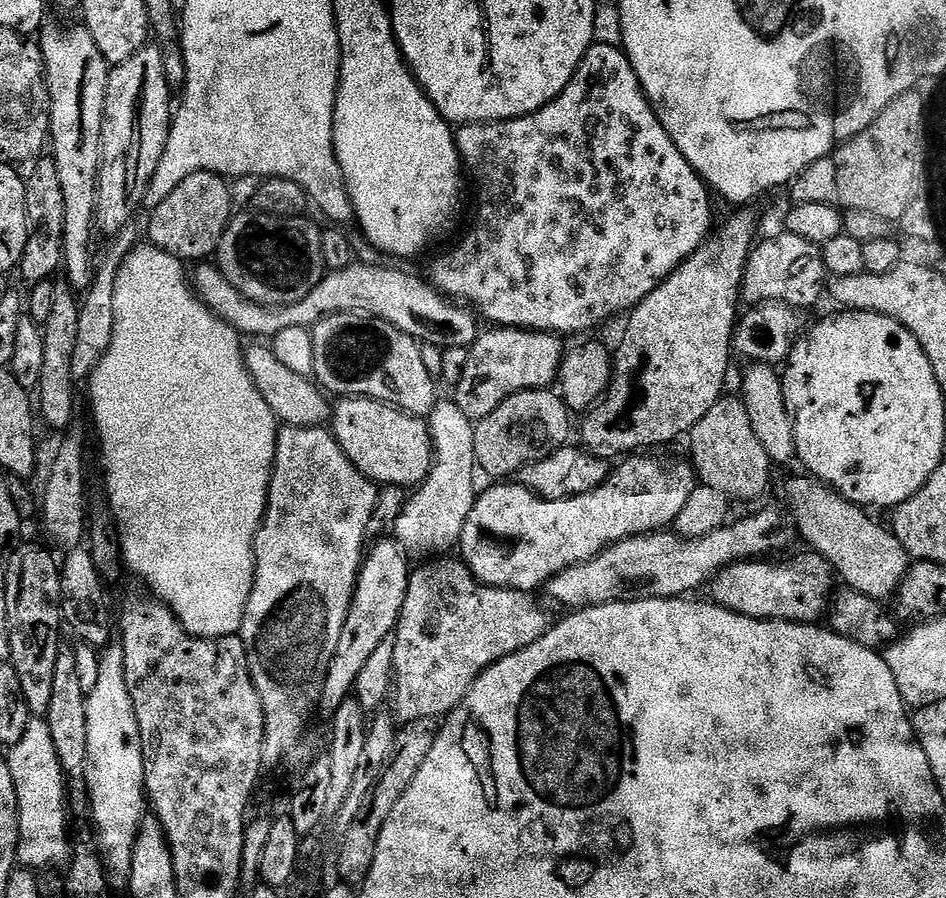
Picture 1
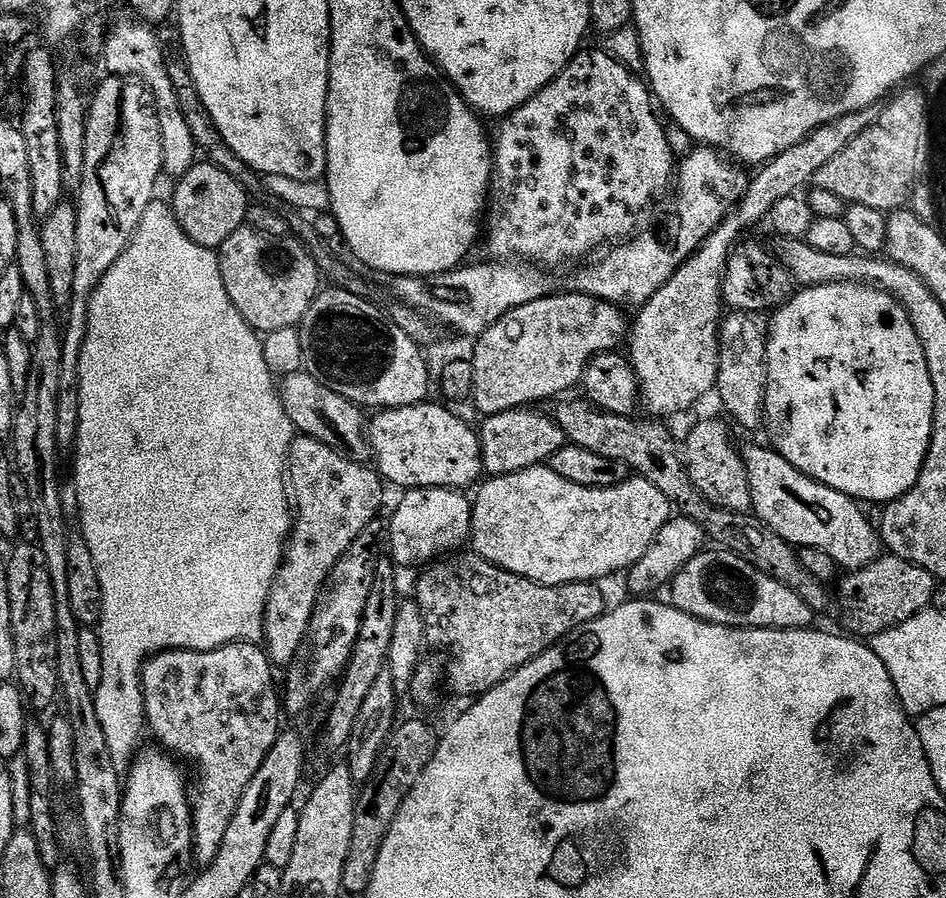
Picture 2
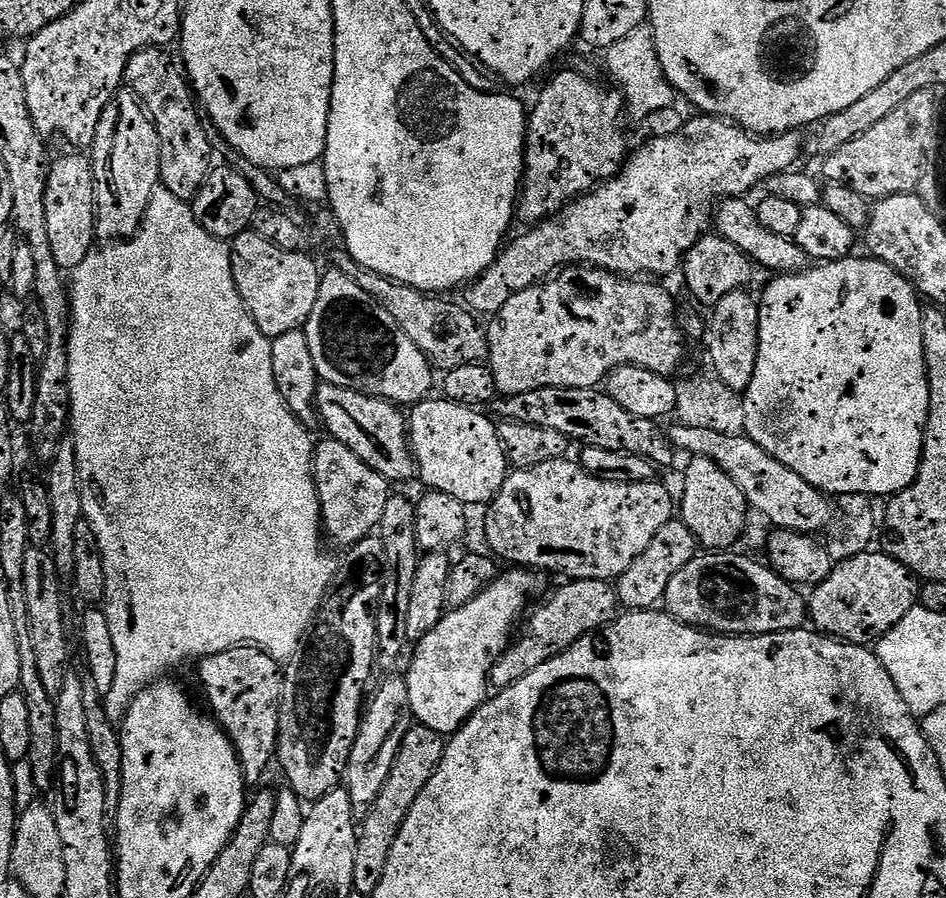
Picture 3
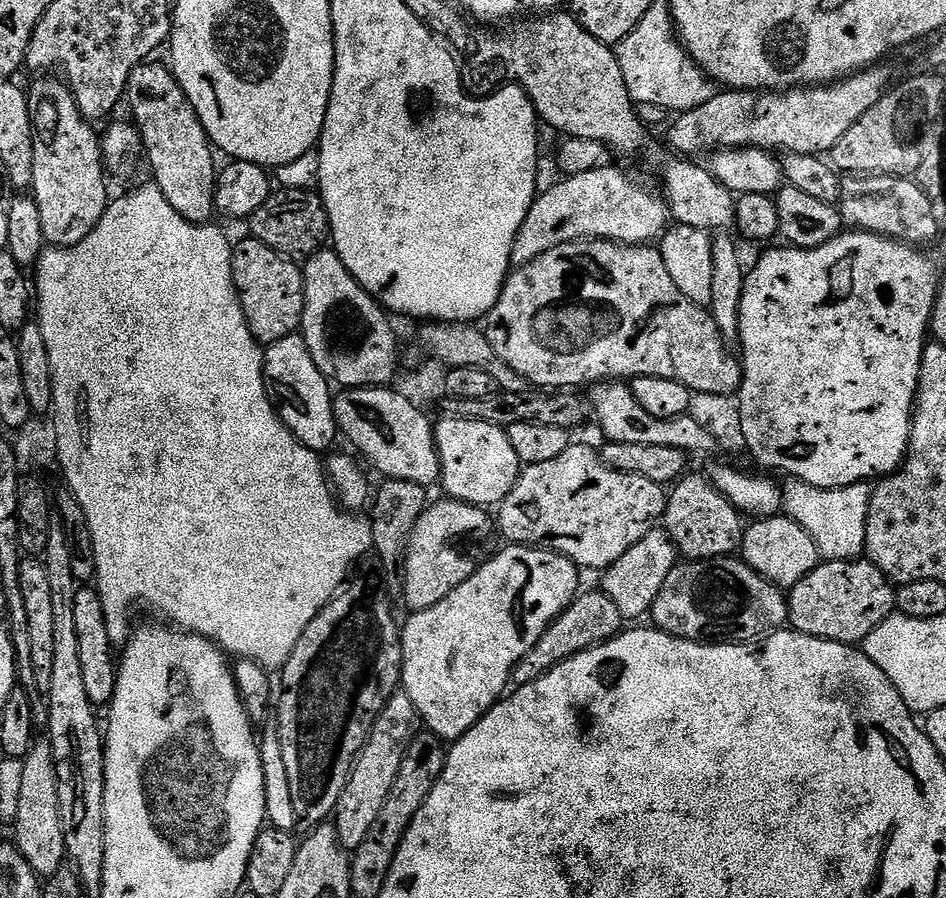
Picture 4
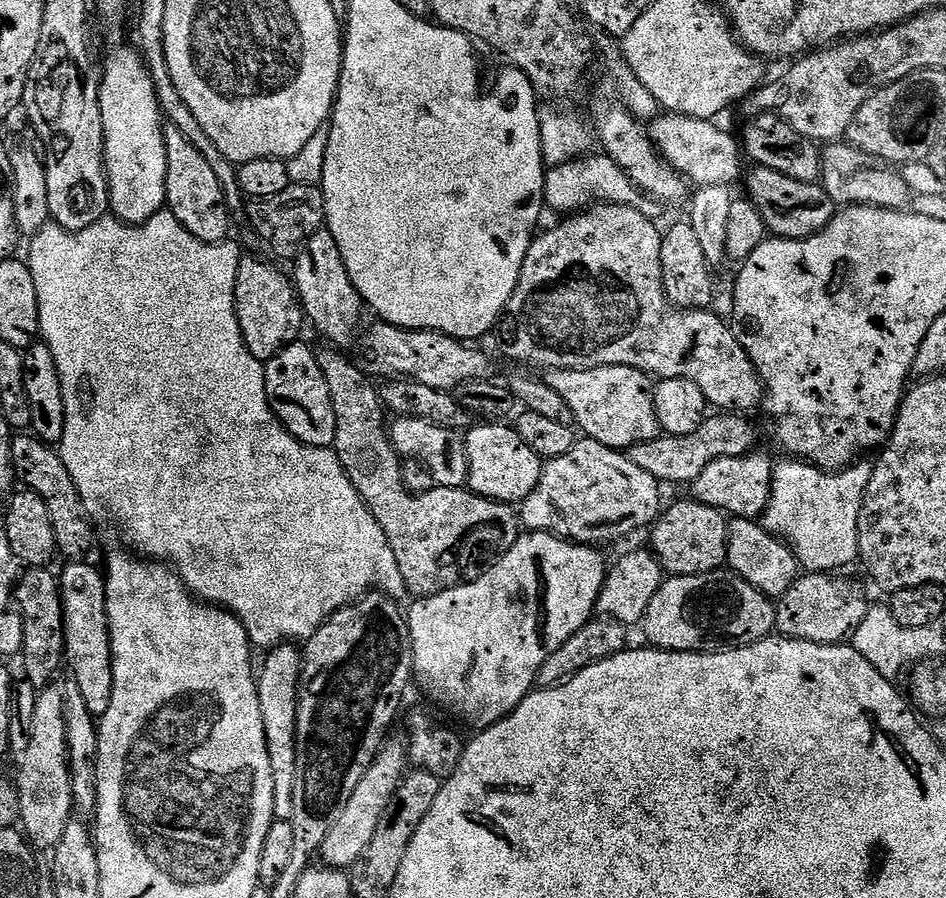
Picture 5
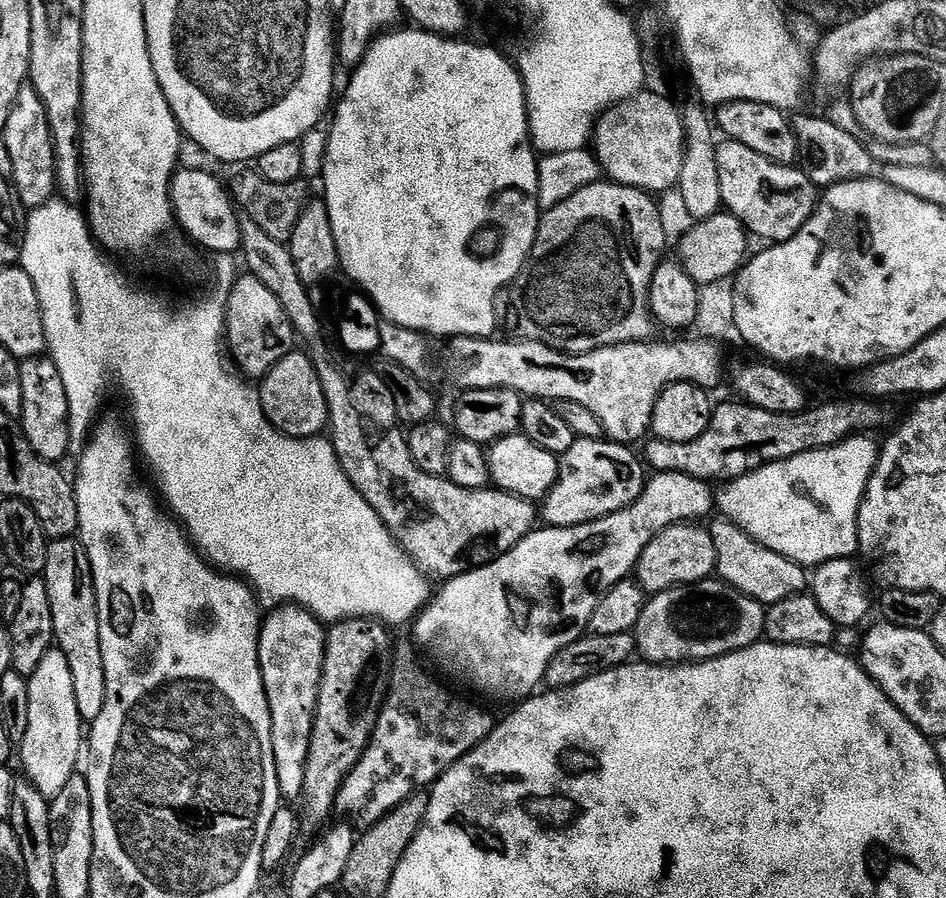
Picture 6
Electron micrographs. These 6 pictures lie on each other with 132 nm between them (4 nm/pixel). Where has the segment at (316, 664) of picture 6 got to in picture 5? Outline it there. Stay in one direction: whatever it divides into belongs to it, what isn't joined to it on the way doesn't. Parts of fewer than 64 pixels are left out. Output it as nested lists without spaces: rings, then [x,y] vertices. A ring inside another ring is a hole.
[[[295,643],[276,645],[267,653],[264,665],[259,665],[256,689],[258,702],[262,706],[262,726],[266,730],[266,746],[270,750],[270,770],[274,770],[274,810],[276,819],[291,820],[294,810],[294,774],[296,773],[296,699],[300,685],[300,662],[302,652]]]

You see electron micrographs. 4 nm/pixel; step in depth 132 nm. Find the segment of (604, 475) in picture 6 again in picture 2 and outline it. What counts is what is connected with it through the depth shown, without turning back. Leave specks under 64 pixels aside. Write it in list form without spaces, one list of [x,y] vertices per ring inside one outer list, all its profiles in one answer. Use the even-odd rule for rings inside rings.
[[[537,466],[535,468],[527,468],[521,472],[515,472],[514,474],[494,476],[485,479],[483,483],[479,485],[479,488],[480,493],[471,501],[472,529],[470,544],[476,547],[473,548],[475,555],[481,556],[484,560],[488,560],[495,568],[501,568],[510,574],[518,574],[522,578],[533,580],[546,586],[579,584],[581,582],[600,582],[603,581],[603,576],[608,576],[611,572],[621,571],[621,573],[623,573],[625,570],[630,569],[632,565],[636,564],[642,556],[650,550],[650,546],[655,542],[657,534],[666,526],[674,512],[673,505],[668,503],[668,499],[662,494],[662,490],[658,490],[658,486],[654,486],[649,480],[644,479],[644,477],[639,474],[633,475],[627,480],[622,480],[619,484],[615,484],[609,488],[591,488],[590,486],[578,486],[574,482],[562,478],[550,466]]]

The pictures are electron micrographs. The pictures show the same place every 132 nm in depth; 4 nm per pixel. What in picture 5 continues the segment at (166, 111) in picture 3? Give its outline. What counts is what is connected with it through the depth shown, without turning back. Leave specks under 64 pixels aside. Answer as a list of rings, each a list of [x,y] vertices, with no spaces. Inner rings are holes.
[[[171,126],[164,128],[164,142],[166,144],[166,208],[178,218],[178,222],[194,238],[202,242],[219,244],[227,241],[228,207],[224,201],[224,191],[218,182],[218,177],[214,175],[214,170],[210,170],[210,162],[194,150],[194,146],[184,143],[184,136],[178,129]]]

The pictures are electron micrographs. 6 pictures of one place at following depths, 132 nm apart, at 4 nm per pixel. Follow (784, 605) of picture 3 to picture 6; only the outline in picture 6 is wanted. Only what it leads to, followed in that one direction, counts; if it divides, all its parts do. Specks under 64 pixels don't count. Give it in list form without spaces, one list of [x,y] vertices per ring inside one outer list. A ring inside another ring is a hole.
[[[709,578],[699,584],[693,584],[691,586],[685,586],[682,588],[672,588],[668,592],[655,593],[645,603],[644,608],[641,611],[641,616],[638,618],[638,622],[634,629],[634,635],[636,637],[636,647],[639,655],[643,657],[647,663],[650,664],[695,664],[697,662],[703,662],[706,660],[713,660],[719,656],[725,656],[731,652],[737,652],[743,648],[749,648],[752,644],[761,643],[762,637],[766,632],[766,608],[765,605],[760,604],[752,597],[748,597],[746,594],[740,592],[736,588],[732,588],[731,585],[725,584],[723,580],[719,578]]]

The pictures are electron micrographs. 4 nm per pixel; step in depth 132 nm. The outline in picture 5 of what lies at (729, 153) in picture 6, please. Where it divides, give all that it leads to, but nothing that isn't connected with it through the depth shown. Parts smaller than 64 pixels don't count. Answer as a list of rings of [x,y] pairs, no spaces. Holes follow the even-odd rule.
[[[759,166],[751,170],[753,172],[748,176],[746,196],[757,208],[767,231],[773,237],[785,240],[804,240],[807,236],[820,232],[831,222],[833,215],[828,213],[828,206],[832,203],[832,199],[819,183],[798,182],[798,178],[790,178],[787,172]]]

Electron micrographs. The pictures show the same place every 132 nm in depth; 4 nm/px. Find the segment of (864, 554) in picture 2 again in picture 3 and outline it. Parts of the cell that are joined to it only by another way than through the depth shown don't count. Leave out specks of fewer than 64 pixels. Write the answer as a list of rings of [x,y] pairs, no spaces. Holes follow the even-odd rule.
[[[679,423],[674,428],[670,432],[671,447],[673,449],[681,448],[682,451],[688,452],[687,455],[689,457],[701,456],[717,464],[736,483],[738,490],[742,490],[742,494],[748,499],[749,505],[755,511],[757,508],[772,523],[772,526],[775,526],[777,529],[788,529],[794,532],[809,534],[820,534],[818,532],[822,531],[823,528],[831,526],[832,508],[834,512],[833,501],[825,493],[819,492],[814,486],[810,486],[810,482],[798,478],[798,474],[794,474],[794,470],[782,466],[782,462],[778,462],[773,456],[766,454],[766,450],[762,450],[762,446],[754,443],[749,436],[743,434],[731,436],[730,434],[699,429]]]

